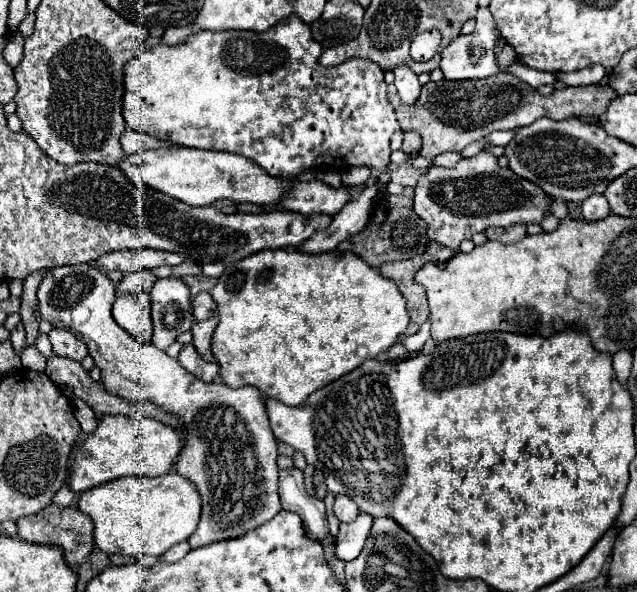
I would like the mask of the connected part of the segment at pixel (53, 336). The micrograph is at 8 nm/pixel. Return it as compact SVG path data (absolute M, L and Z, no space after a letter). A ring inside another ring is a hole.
M52 328L50 330L50 342L52 342L52 350L58 354L58 356L66 356L66 358L72 358L72 360L82 360L86 354L88 354L88 348L82 340L78 340L72 332L68 330L62 330L62 328Z

